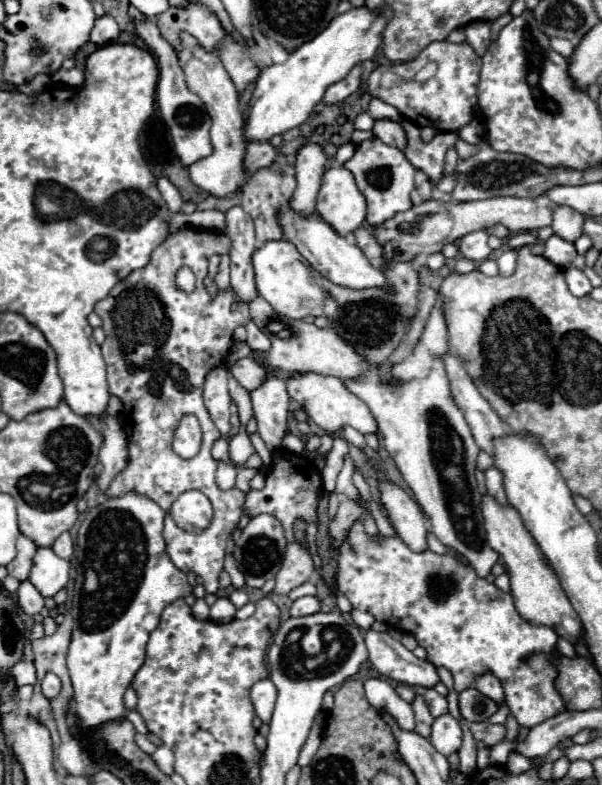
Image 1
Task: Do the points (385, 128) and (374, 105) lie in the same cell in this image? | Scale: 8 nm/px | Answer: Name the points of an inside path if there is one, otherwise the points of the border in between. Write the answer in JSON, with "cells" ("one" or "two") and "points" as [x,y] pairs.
{"cells":"two","points":[[374,120],[378,120],[380,117],[392,117],[393,120],[396,120],[397,122],[401,123]]}

